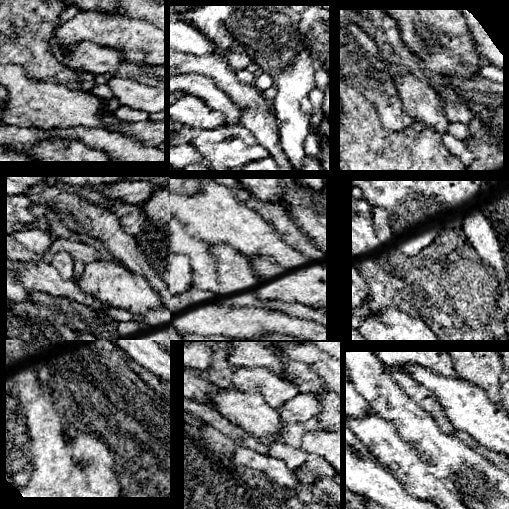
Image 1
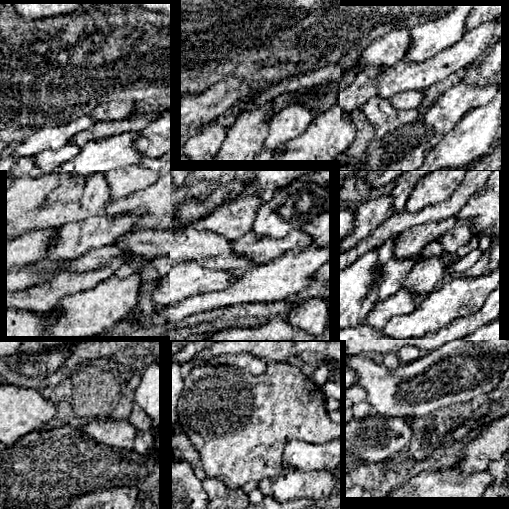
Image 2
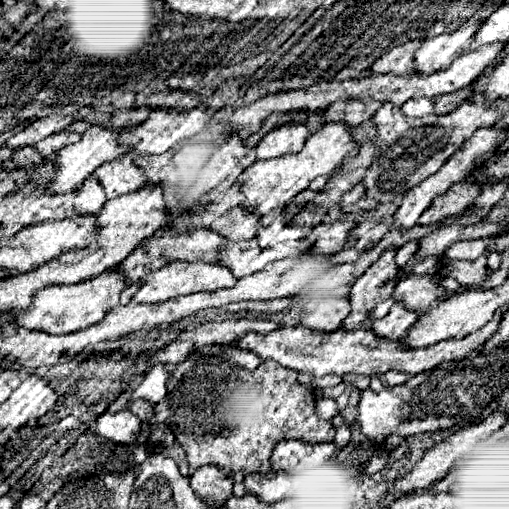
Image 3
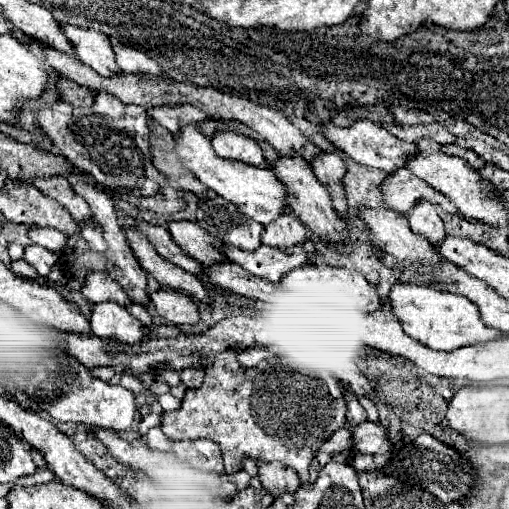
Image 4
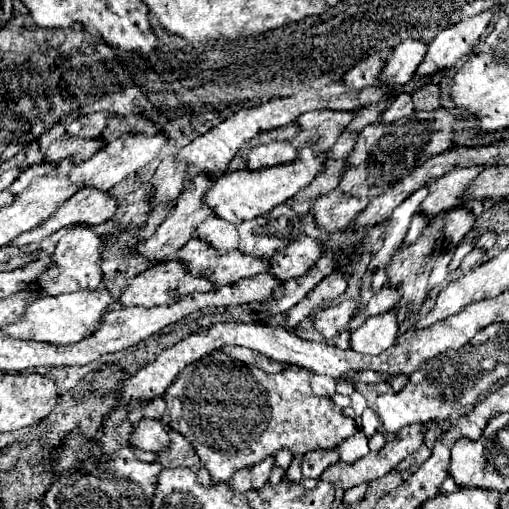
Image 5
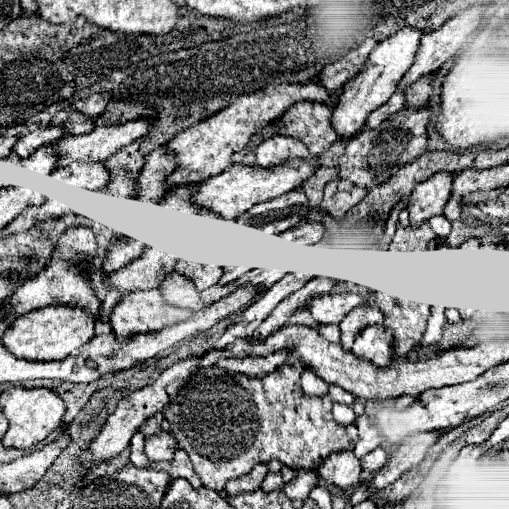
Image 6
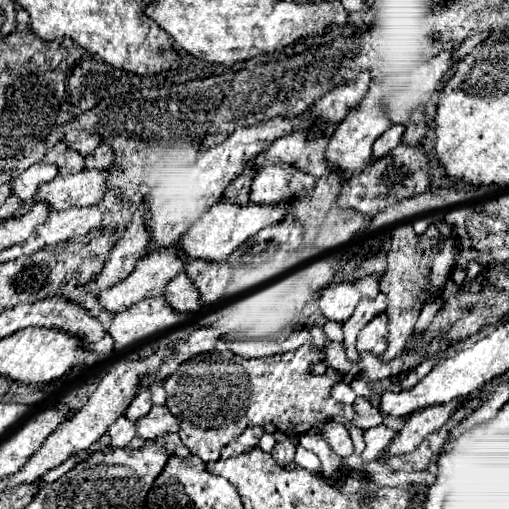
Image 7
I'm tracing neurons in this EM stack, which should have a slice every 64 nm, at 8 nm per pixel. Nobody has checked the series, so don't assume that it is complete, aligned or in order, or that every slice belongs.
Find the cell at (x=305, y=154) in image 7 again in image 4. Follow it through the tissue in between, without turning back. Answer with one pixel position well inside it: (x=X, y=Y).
(x=174, y=117)

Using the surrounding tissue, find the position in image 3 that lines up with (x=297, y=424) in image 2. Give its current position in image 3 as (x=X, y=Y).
(x=286, y=424)

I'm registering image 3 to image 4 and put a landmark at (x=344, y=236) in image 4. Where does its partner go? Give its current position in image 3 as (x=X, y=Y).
(x=165, y=231)

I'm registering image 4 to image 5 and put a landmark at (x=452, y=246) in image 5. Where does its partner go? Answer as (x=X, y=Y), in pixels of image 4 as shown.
(x=52, y=260)

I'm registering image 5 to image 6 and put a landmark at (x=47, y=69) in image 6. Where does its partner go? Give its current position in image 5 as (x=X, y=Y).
(x=41, y=86)

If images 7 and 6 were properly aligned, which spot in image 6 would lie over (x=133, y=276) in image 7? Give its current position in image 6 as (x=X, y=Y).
(x=124, y=267)

